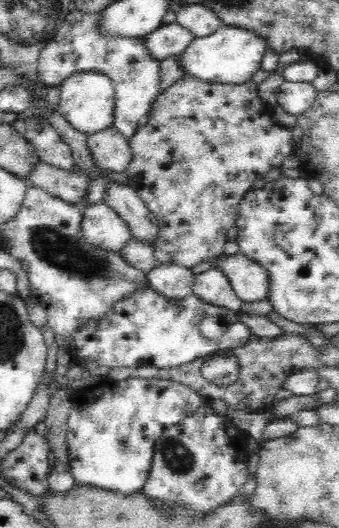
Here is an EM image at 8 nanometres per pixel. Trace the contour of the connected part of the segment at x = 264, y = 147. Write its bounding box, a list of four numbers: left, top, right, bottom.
[123,74,294,269]

